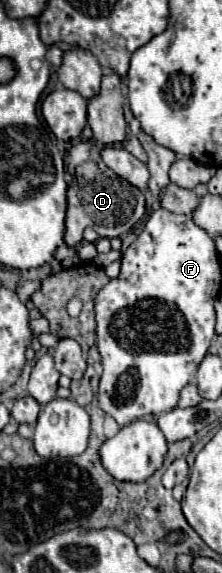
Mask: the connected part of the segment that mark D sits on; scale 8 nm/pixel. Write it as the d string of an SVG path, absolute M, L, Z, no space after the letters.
M92 141L78 143L70 149L68 169L72 171L74 183L68 189L66 235L64 235L66 245L76 247L82 241L82 231L86 227L92 227L100 237L108 239L122 237L146 213L144 193L106 167L104 161L100 159L100 149Z

